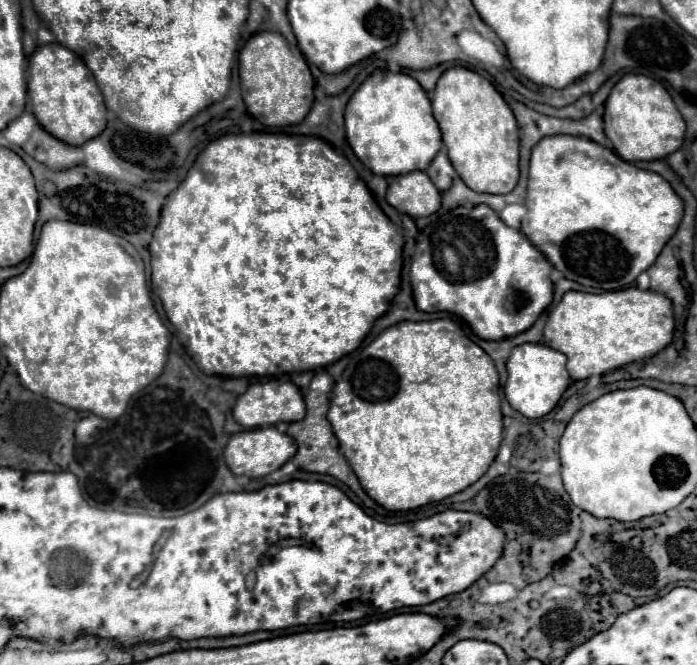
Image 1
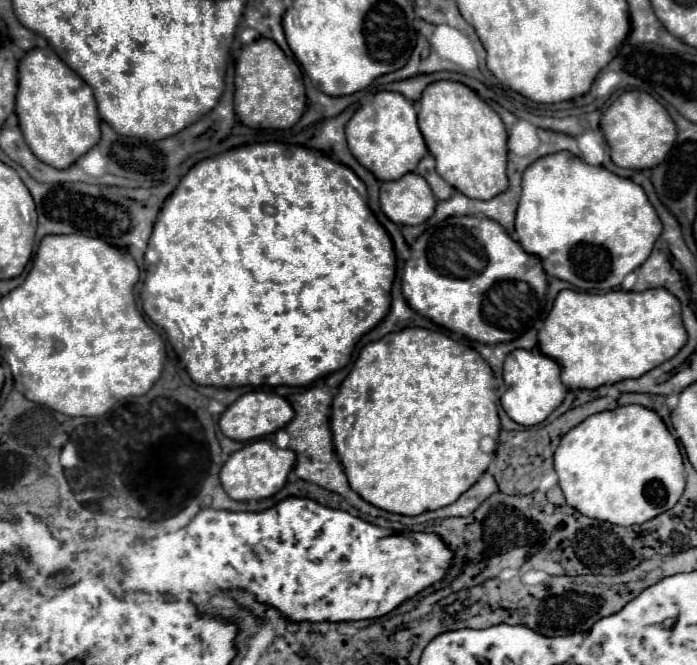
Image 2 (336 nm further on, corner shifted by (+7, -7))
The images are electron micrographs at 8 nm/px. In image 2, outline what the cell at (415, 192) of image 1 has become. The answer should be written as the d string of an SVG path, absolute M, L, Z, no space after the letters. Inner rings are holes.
M408 173L380 185L380 205L396 225L420 225L432 215L436 197L420 175Z

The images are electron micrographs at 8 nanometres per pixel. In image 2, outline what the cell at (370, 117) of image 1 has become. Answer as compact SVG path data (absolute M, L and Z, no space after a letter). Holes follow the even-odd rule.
M380 91L374 95L372 103L360 107L346 123L346 139L350 153L358 159L358 163L372 171L380 181L394 181L412 173L418 161L428 153L424 137L418 129L412 101L394 91Z

